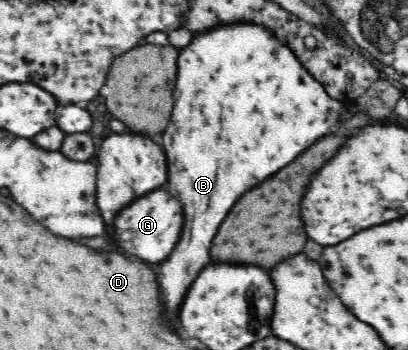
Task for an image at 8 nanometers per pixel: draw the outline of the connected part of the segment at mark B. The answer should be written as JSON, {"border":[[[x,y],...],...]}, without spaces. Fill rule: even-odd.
{"border":[[[252,23],[218,25],[194,35],[186,47],[179,49],[173,93],[176,109],[173,109],[174,117],[170,118],[166,131],[162,133],[160,145],[166,154],[166,189],[182,201],[186,223],[178,247],[160,265],[156,279],[166,317],[176,331],[184,295],[190,283],[200,275],[202,267],[212,263],[210,245],[230,208],[250,188],[280,171],[286,163],[294,161],[318,139],[337,133],[346,109],[345,103],[330,97],[322,83],[310,75],[284,40]]]}

